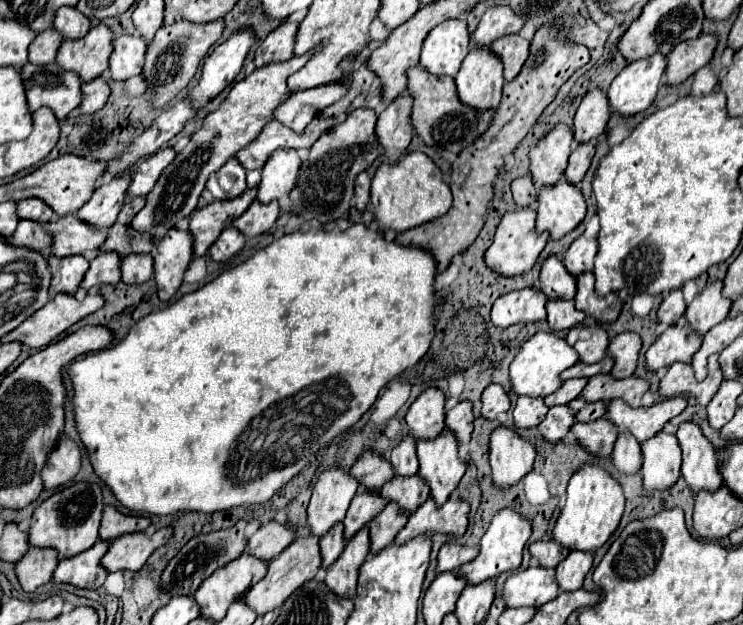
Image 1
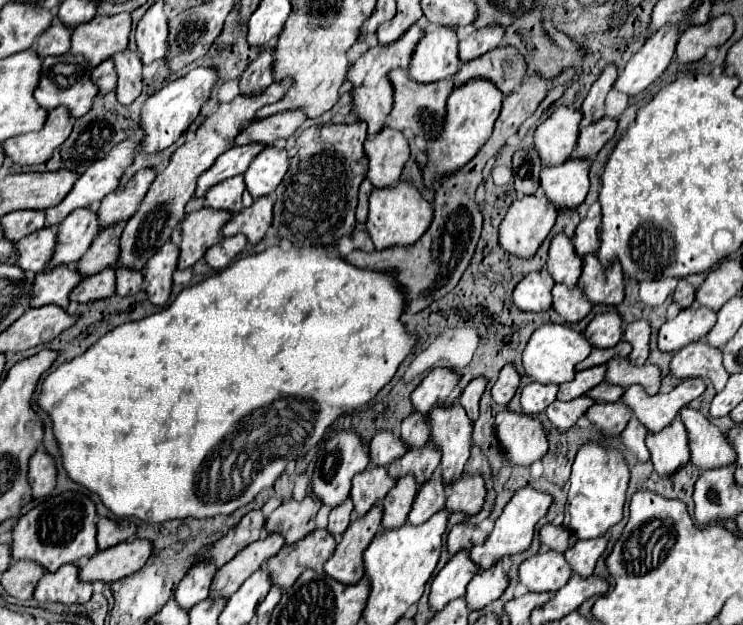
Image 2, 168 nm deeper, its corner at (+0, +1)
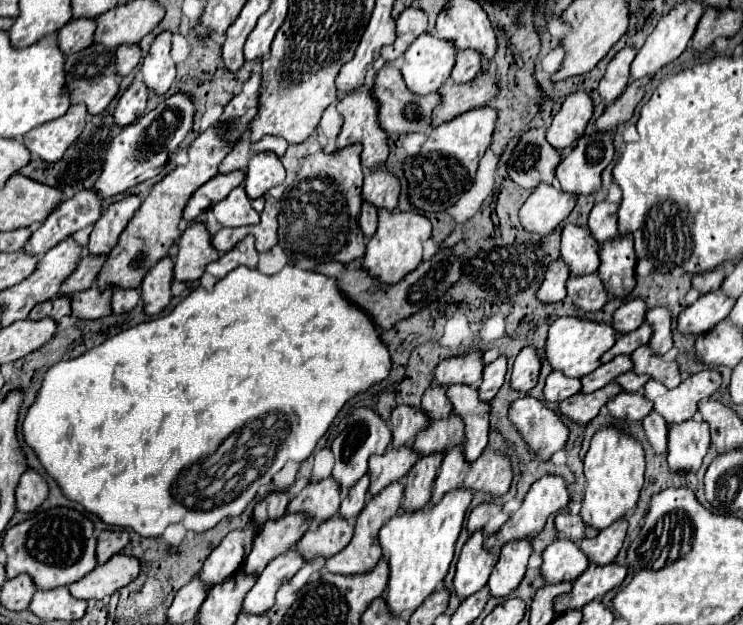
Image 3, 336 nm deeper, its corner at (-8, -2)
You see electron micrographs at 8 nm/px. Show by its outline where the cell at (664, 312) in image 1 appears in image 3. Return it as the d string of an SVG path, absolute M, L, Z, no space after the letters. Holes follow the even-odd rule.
M720 268L712 270L712 272L704 272L704 274L698 274L692 278L692 288L696 288L700 294L706 294L706 292L716 292L720 288L724 280L724 272Z

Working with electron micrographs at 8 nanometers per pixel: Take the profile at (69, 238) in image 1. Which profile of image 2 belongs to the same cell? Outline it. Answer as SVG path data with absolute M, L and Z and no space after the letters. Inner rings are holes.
M44 227L32 235L22 237L20 241L14 243L16 265L26 273L40 273L50 261L54 245L56 245L56 231L52 227Z

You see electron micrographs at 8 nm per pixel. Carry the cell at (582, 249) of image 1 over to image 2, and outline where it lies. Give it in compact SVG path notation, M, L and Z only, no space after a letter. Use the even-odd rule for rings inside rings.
M596 215L594 219L582 219L580 225L576 227L576 235L574 235L574 247L578 251L580 257L584 257L586 253L598 253L600 247L600 215Z

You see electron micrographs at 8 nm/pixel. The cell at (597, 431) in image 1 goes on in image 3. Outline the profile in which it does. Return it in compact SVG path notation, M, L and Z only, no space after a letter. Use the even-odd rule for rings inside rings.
M620 392L616 398L612 398L606 404L606 408L608 408L610 416L620 418L620 420L628 420L628 422L638 422L652 412L650 400L646 400L642 392L638 392L638 394Z

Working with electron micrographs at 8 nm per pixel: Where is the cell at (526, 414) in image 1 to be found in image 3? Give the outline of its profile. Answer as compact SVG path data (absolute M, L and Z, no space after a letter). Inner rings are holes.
M556 370L550 372L544 386L544 400L546 402L562 402L574 394L580 392L580 380L578 378L566 378L564 374L558 374Z

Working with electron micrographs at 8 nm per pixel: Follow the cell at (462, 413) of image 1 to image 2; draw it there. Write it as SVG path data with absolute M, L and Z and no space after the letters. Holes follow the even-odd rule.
M476 377L476 379L472 379L472 381L468 383L468 387L462 391L460 399L458 399L460 405L466 409L466 413L468 413L468 417L470 417L472 421L478 419L478 401L480 401L484 389L486 389L486 383L488 383L486 377Z

